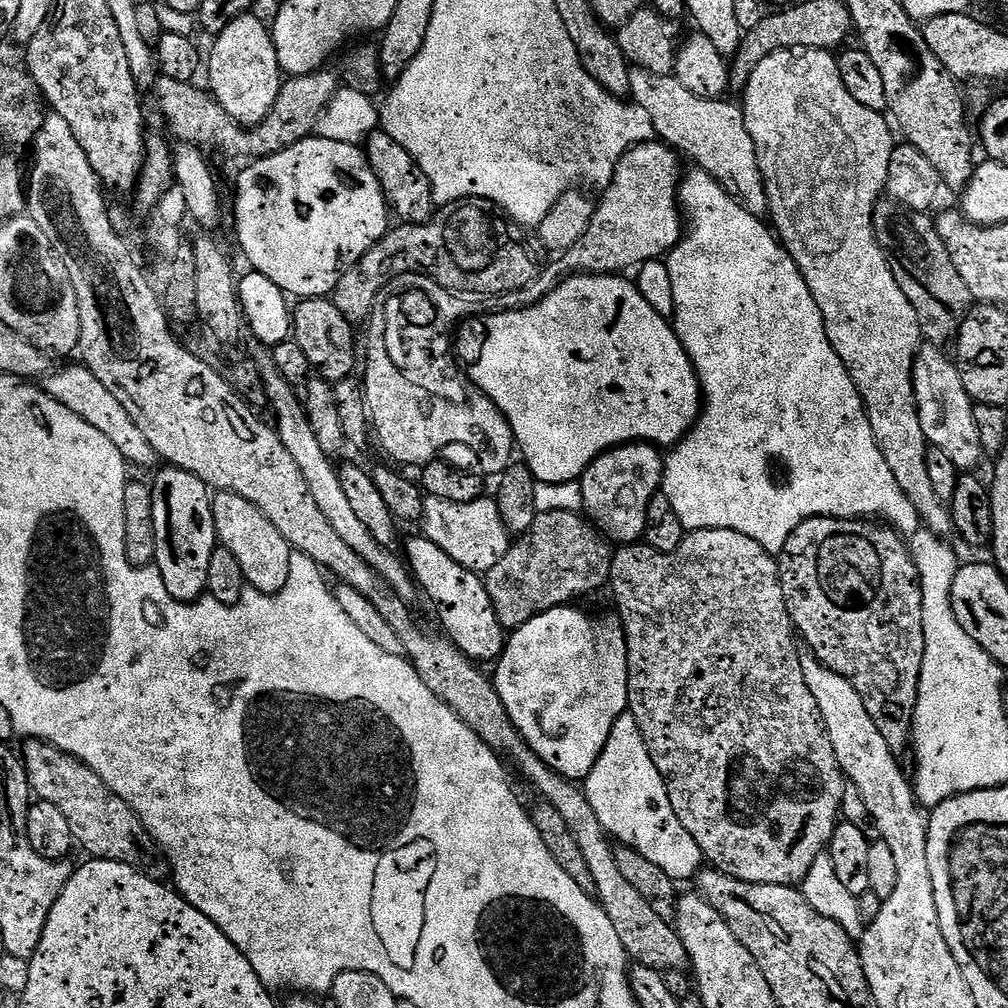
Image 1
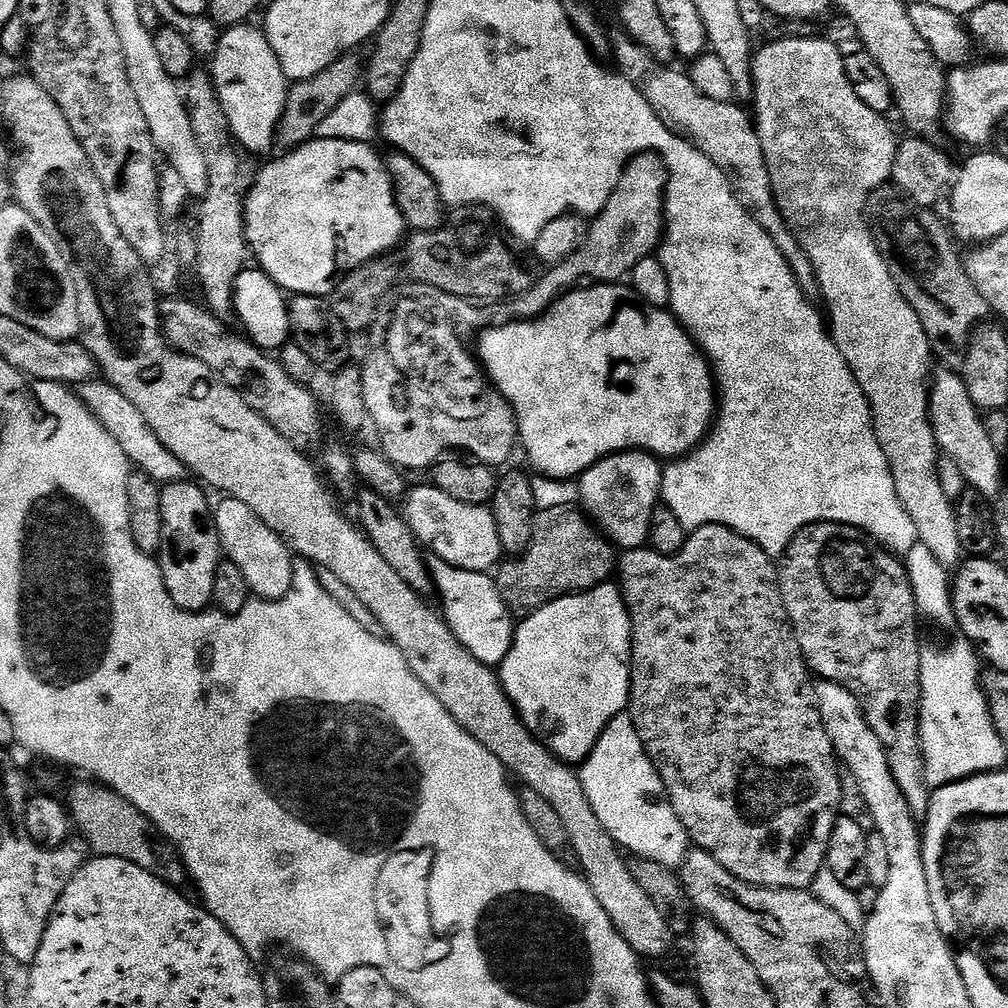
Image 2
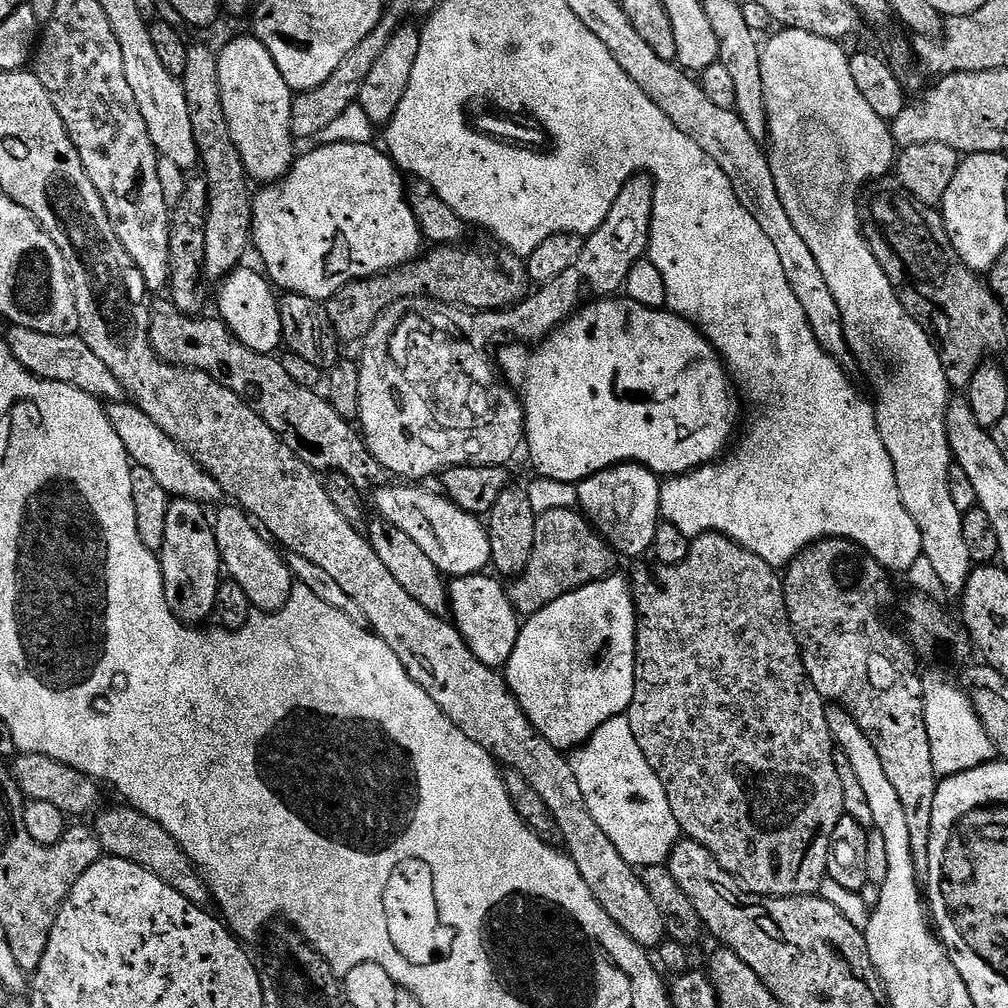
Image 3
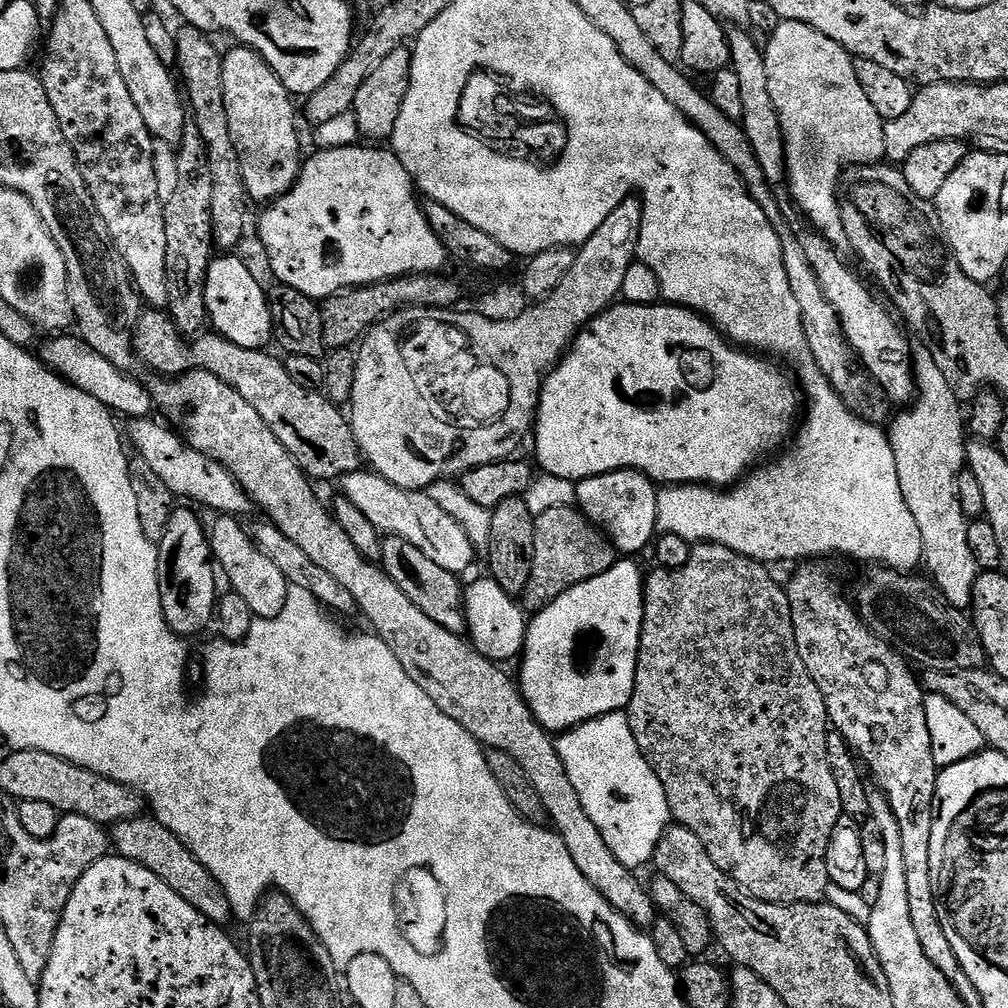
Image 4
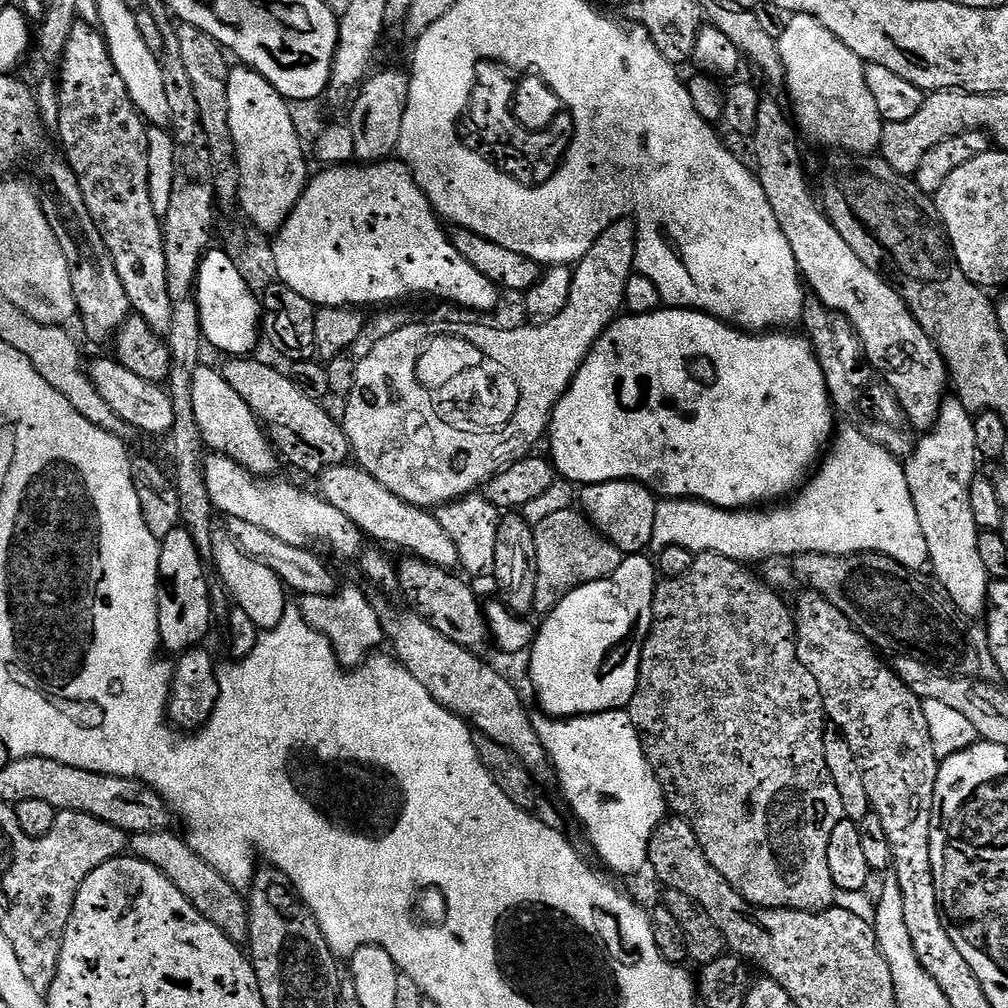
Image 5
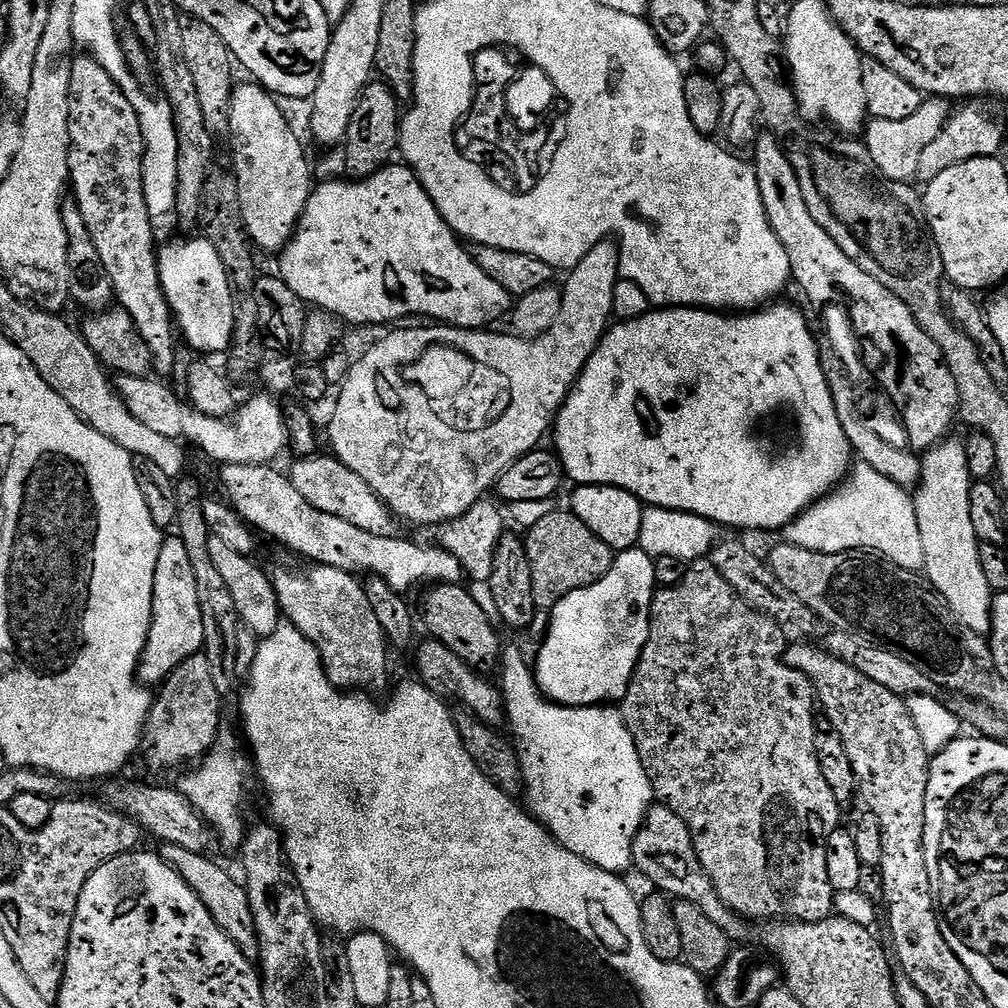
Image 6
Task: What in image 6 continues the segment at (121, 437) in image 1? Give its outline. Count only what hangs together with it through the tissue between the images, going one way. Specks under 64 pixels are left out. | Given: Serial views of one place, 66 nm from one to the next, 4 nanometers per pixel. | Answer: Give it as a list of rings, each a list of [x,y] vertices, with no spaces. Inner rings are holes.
[[[225,464],[219,471],[227,503],[245,520],[249,528],[273,536],[290,551],[312,560],[308,562],[313,565],[330,566],[353,574],[364,572],[368,576],[380,576],[395,592],[401,594],[408,594],[411,588],[419,584],[458,584],[465,579],[458,558],[442,547],[423,548],[412,540],[400,540],[399,535],[370,534],[370,530],[358,530],[358,526],[351,522],[334,518],[334,514],[326,514],[310,506],[310,502],[306,502],[306,498],[294,490],[291,479],[285,473],[283,476],[276,466]]]

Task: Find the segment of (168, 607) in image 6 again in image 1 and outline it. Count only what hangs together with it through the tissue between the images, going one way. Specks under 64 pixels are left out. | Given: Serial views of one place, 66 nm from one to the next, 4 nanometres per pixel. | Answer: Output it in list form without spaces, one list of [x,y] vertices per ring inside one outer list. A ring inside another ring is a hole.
[[[164,466],[161,469],[156,476],[156,481],[151,481],[150,484],[153,496],[154,534],[157,536],[154,567],[162,574],[162,582],[166,582],[166,590],[170,590],[175,600],[196,602],[205,595],[210,556],[218,545],[212,509],[213,493],[208,485],[202,483],[192,472],[171,466]]]

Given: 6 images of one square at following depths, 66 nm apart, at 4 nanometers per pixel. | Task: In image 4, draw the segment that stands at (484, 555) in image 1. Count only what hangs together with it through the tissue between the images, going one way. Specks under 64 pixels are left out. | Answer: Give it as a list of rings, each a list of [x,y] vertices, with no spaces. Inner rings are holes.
[[[371,470],[351,472],[349,476],[343,477],[343,484],[342,494],[350,498],[350,502],[354,502],[354,506],[358,506],[362,514],[366,514],[366,518],[370,518],[370,522],[379,532],[402,538],[410,542],[410,546],[418,546],[418,550],[422,550],[422,554],[426,554],[430,562],[442,566],[442,570],[464,574],[478,559],[477,550],[471,544],[466,531],[432,498],[428,498],[424,490],[411,492],[399,488]]]

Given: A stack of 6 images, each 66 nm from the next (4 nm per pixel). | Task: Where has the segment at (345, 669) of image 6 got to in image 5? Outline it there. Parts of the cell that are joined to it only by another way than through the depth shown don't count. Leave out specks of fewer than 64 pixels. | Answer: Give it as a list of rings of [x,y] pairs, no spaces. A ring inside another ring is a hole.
[[[343,588],[333,592],[331,596],[303,597],[298,607],[308,625],[331,640],[341,665],[351,670],[365,663],[368,657],[379,649],[376,647],[382,642],[385,643],[386,637],[376,613],[375,603],[371,599],[368,601],[367,594],[360,588]]]

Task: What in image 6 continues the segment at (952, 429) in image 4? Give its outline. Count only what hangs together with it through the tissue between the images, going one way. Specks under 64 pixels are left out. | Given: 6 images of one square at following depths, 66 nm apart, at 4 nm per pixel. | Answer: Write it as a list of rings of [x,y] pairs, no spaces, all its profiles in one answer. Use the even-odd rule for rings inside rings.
[[[945,438],[923,453],[920,483],[914,492],[924,551],[923,571],[928,583],[948,603],[962,626],[987,637],[992,631],[994,593],[986,586],[986,574],[982,574],[981,543],[976,539],[974,522],[970,520],[970,490],[974,481],[968,469],[964,440],[952,439]]]

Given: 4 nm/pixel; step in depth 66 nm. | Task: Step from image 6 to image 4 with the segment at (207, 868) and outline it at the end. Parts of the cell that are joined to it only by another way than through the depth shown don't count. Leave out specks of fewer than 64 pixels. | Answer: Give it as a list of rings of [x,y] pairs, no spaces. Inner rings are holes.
[[[151,815],[135,816],[133,820],[123,820],[120,824],[111,825],[110,844],[115,855],[126,858],[130,862],[138,862],[138,866],[150,870],[150,874],[158,874],[158,878],[162,878],[162,882],[166,882],[166,886],[170,886],[170,890],[178,894],[178,898],[190,902],[190,906],[194,906],[194,910],[198,910],[198,914],[202,914],[210,923],[221,926],[233,923],[230,898],[226,898],[226,890],[218,886],[218,878],[214,878],[214,874],[210,874],[210,870],[206,870],[206,866],[202,866],[198,858],[194,858],[194,854],[190,854],[190,850],[186,850],[186,846],[178,842],[178,838],[174,838],[174,834],[170,834],[170,830],[166,830],[166,826],[162,826]]]

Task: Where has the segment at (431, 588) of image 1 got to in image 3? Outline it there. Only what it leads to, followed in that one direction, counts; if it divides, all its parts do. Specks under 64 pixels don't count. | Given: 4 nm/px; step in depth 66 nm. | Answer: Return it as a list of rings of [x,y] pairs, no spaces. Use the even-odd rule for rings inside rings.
[[[483,575],[457,576],[448,585],[448,602],[450,616],[462,638],[470,646],[474,658],[483,664],[493,666],[507,665],[510,654],[518,642],[518,634],[522,627],[515,608],[505,607],[503,603],[492,604],[484,612],[484,579]],[[504,608],[505,609],[504,609]],[[484,616],[488,620],[496,620],[484,628]],[[517,620],[517,621],[516,621]],[[492,640],[492,641],[491,641]]]

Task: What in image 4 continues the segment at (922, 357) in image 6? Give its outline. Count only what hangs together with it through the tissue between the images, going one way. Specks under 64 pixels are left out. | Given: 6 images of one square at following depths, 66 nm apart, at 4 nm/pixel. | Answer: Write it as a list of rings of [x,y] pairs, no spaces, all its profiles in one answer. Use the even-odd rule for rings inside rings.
[[[734,28],[729,31],[728,46],[731,52],[731,67],[738,83],[741,85],[742,95],[742,125],[745,136],[757,156],[762,173],[772,186],[783,185],[786,180],[784,171],[784,139],[782,128],[778,122],[778,112],[774,110],[774,104],[770,99],[769,79],[766,78],[765,60],[760,46],[756,46],[753,38],[742,28]],[[807,231],[799,233],[798,236],[803,253],[806,254],[807,261],[813,267],[814,274],[817,275],[829,304],[837,311],[849,346],[855,350],[869,374],[881,384],[893,405],[911,405],[918,389],[914,371],[914,348],[913,345],[908,345],[909,333],[900,332],[901,325],[897,317],[891,311],[888,313],[872,297],[871,290],[844,265],[844,260],[836,253],[839,251],[834,245],[824,239],[819,232]]]

